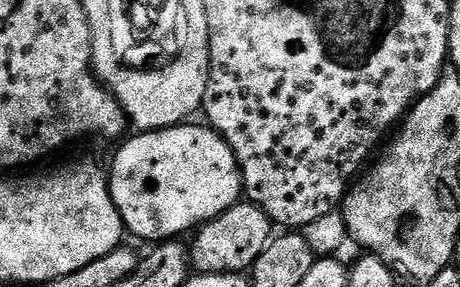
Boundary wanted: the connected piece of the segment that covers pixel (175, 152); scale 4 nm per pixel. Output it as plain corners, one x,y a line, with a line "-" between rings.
197,122
161,128
157,132
141,132
133,134
137,135
133,137
130,135
120,145
122,148
113,160
113,169
108,169
109,193
119,210
121,223
141,240
169,242
181,238
184,232
192,233
198,226
214,220
242,199
241,170
237,167
233,151
218,132
208,126
200,128
193,123

